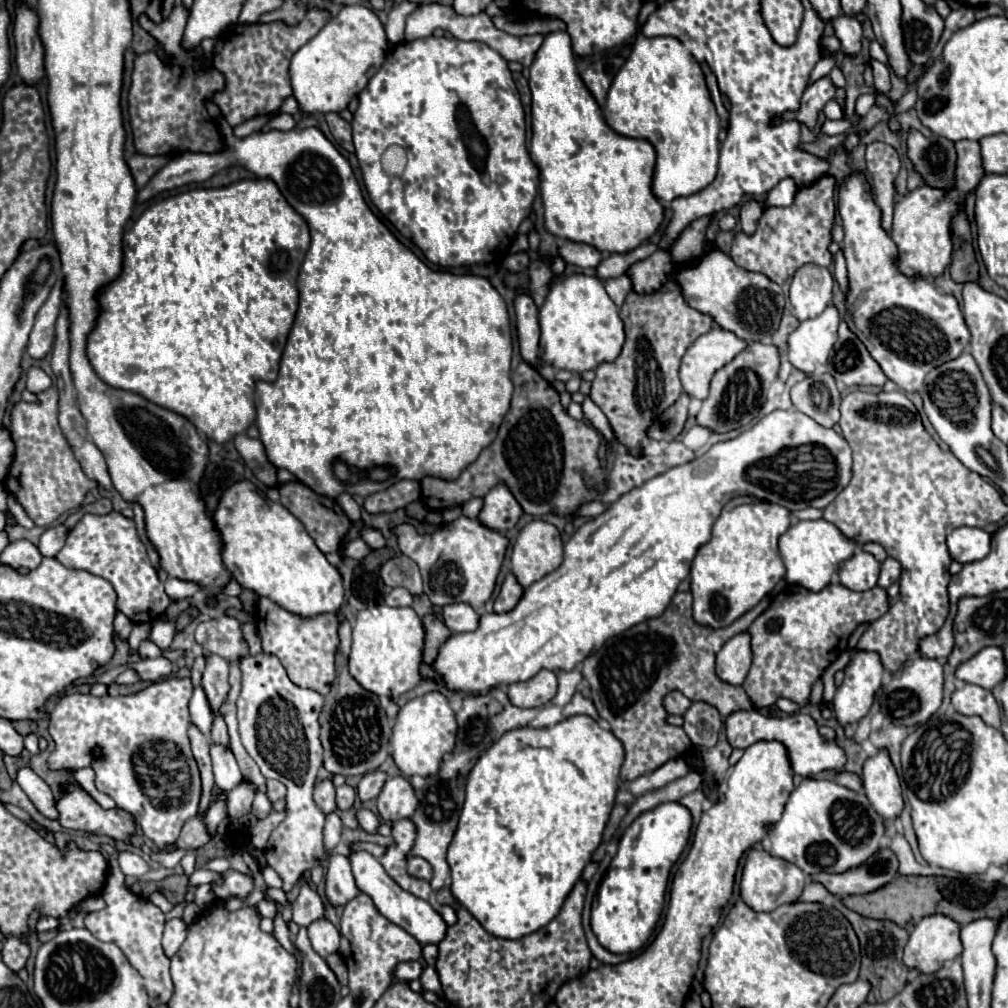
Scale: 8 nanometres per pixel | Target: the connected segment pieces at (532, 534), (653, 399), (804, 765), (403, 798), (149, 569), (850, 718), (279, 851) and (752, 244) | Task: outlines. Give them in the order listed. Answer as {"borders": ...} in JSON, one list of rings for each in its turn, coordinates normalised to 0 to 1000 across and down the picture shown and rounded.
{"borders":[[[[529,516],[515,528],[511,536],[507,550],[509,569],[513,571],[515,579],[523,583],[557,562],[557,554],[559,538],[555,526],[541,516]]],[[[662,280],[646,294],[624,290],[614,313],[620,321],[620,343],[610,359],[592,363],[584,395],[604,415],[610,437],[616,438],[624,450],[636,454],[638,442],[646,438],[642,431],[644,423],[648,423],[652,413],[656,413],[678,391],[672,373],[678,351],[695,331],[705,327],[707,317],[705,313],[684,306],[670,280]]],[[[731,704],[731,708],[723,708],[723,712],[717,714],[719,726],[721,726],[721,736],[727,742],[743,742],[747,736],[775,736],[783,744],[783,758],[787,760],[787,766],[801,772],[805,768],[816,766],[816,764],[836,764],[838,758],[838,748],[828,736],[820,736],[813,730],[811,718],[805,710],[801,708],[785,708],[779,712],[771,710],[757,710],[751,704]]],[[[400,770],[386,772],[374,792],[376,812],[384,817],[394,815],[394,812],[408,812],[412,800],[414,800],[412,786],[404,772]]],[[[108,508],[102,512],[84,510],[72,526],[68,526],[66,538],[57,550],[57,556],[63,562],[70,562],[74,565],[84,565],[94,571],[104,573],[116,587],[116,605],[122,607],[130,617],[154,617],[162,611],[162,607],[172,599],[166,591],[162,577],[158,575],[154,563],[150,562],[144,542],[140,540],[134,518],[124,514],[120,508]]],[[[850,647],[838,663],[838,675],[826,692],[830,716],[838,722],[860,710],[874,681],[876,661],[868,647]]],[[[221,611],[217,615],[197,619],[193,631],[195,639],[199,639],[203,647],[215,649],[227,657],[237,657],[241,669],[239,688],[235,692],[239,736],[245,748],[255,756],[259,768],[263,772],[277,774],[285,782],[283,813],[269,825],[267,835],[263,839],[263,851],[265,857],[279,869],[281,883],[289,885],[291,879],[297,875],[297,869],[316,859],[318,849],[322,849],[322,808],[311,794],[313,772],[316,762],[320,760],[320,744],[316,732],[316,708],[320,702],[320,690],[313,685],[301,685],[297,681],[291,681],[273,649],[259,647],[251,651],[241,633],[239,617],[235,613]]],[[[822,173],[811,177],[803,185],[795,185],[789,190],[785,204],[763,204],[747,232],[731,230],[725,244],[725,256],[731,264],[759,272],[763,278],[777,282],[781,276],[787,274],[797,262],[811,262],[822,264],[826,260],[824,250],[820,248],[826,240],[824,228],[828,222],[828,187],[830,179]]]]}

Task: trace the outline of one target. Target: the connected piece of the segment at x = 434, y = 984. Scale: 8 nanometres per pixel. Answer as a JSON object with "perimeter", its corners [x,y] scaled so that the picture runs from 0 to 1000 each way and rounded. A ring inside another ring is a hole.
{"perimeter":[[[424,958],[418,966],[418,978],[420,982],[430,982],[434,986],[438,986],[438,976],[436,976],[436,968],[434,968],[434,962],[430,958]]]}

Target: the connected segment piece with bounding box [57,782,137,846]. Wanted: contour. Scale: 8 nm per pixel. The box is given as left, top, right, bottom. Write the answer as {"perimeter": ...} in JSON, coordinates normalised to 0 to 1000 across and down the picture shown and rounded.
{"perimeter":[[[63,776],[61,778],[61,792],[57,794],[57,804],[61,808],[59,815],[63,821],[66,823],[80,823],[86,825],[90,829],[104,829],[116,835],[124,835],[126,839],[132,839],[130,829],[136,825],[136,817],[132,813],[132,810],[126,804],[120,802],[112,802],[112,804],[104,804],[100,802],[86,784],[82,784],[80,780],[72,778],[72,776]]]}

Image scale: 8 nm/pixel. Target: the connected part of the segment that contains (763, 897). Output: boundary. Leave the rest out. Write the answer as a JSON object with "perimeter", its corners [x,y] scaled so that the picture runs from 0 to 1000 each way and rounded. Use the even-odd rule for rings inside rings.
{"perimeter":[[[745,843],[737,859],[735,891],[743,901],[751,905],[765,905],[775,897],[789,895],[797,883],[797,877],[799,877],[799,867],[789,857],[779,855],[777,851],[769,851],[759,843]]]}

